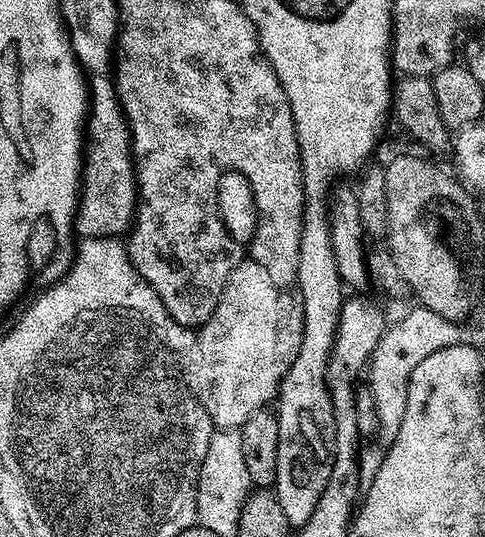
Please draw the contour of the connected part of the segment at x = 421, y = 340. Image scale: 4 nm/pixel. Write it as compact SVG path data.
M415 306L412 312L405 313L396 324L388 323L369 365L369 387L376 408L395 408L395 404L398 404L402 409L407 401L409 378L413 370L417 370L417 366L423 359L429 358L429 354L437 354L437 350L445 350L445 346L464 343L465 336L459 328L462 327L456 321L441 318L441 314L422 306Z

